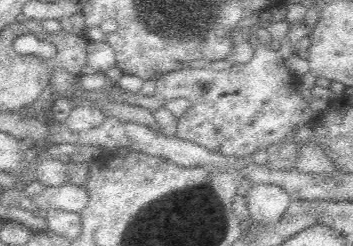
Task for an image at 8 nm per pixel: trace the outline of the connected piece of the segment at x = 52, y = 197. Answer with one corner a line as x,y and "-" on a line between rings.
69,182
62,186
47,187
35,197
23,196
20,200
20,205
24,209
30,212
36,210
37,213
43,213
48,209
79,213
86,204
88,204
88,191
85,186
75,186

